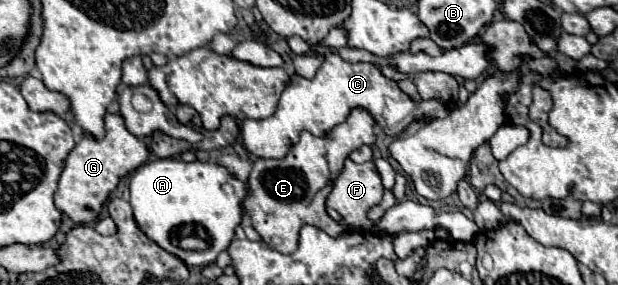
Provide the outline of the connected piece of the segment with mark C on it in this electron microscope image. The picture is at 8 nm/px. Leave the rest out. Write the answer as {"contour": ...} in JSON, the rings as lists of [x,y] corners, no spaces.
{"contour":[[[328,54],[312,80],[292,74],[290,84],[284,88],[278,108],[272,116],[262,118],[262,120],[252,120],[252,118],[244,120],[242,142],[258,158],[266,158],[266,160],[268,158],[286,158],[288,150],[298,142],[298,136],[302,130],[308,130],[314,136],[324,136],[336,124],[344,122],[350,108],[354,108],[354,106],[366,108],[376,118],[376,126],[391,137],[398,136],[416,119],[422,123],[428,118],[444,118],[448,112],[448,108],[438,100],[422,100],[420,104],[414,106],[414,110],[400,124],[390,128],[388,120],[384,116],[386,98],[390,98],[390,96],[394,100],[408,100],[408,96],[398,88],[398,84],[394,80],[388,80],[380,72],[378,66],[366,64],[366,62],[350,64],[350,62],[342,60],[340,54]]]}

